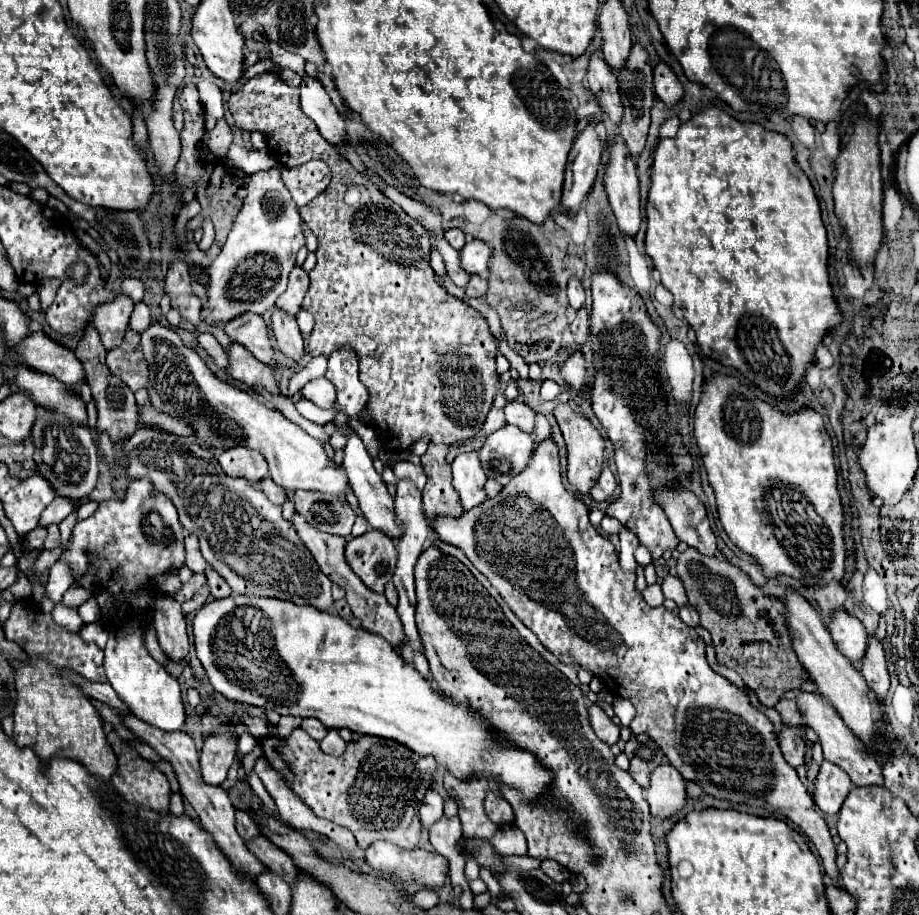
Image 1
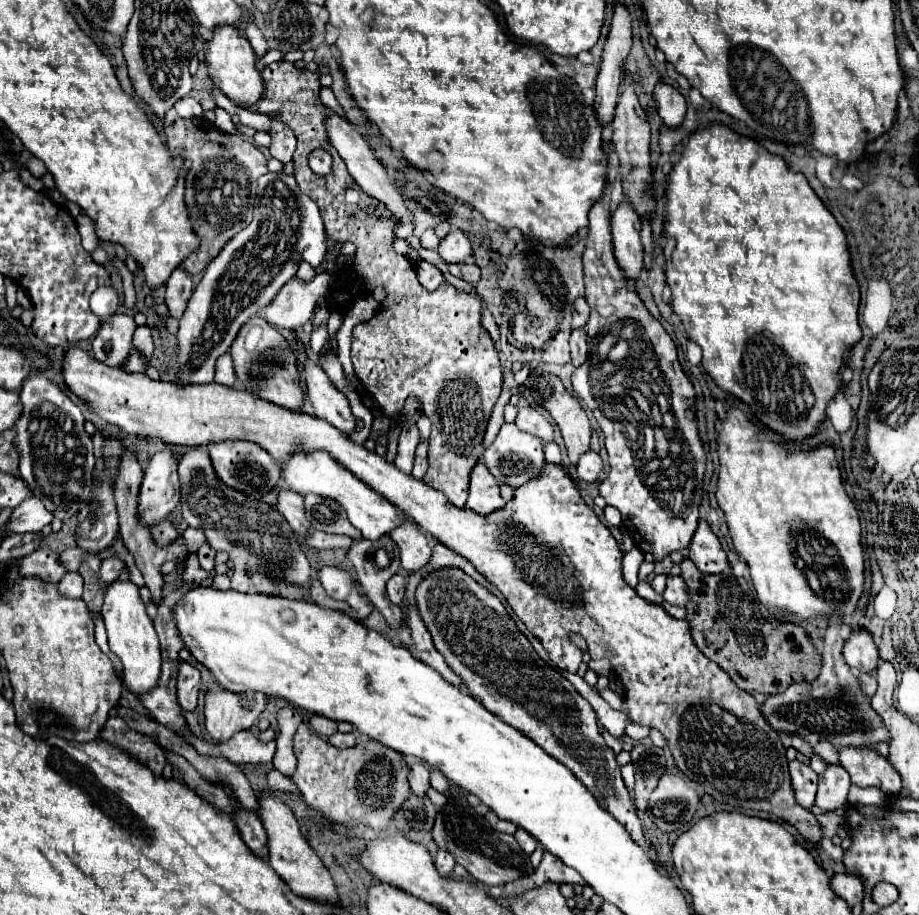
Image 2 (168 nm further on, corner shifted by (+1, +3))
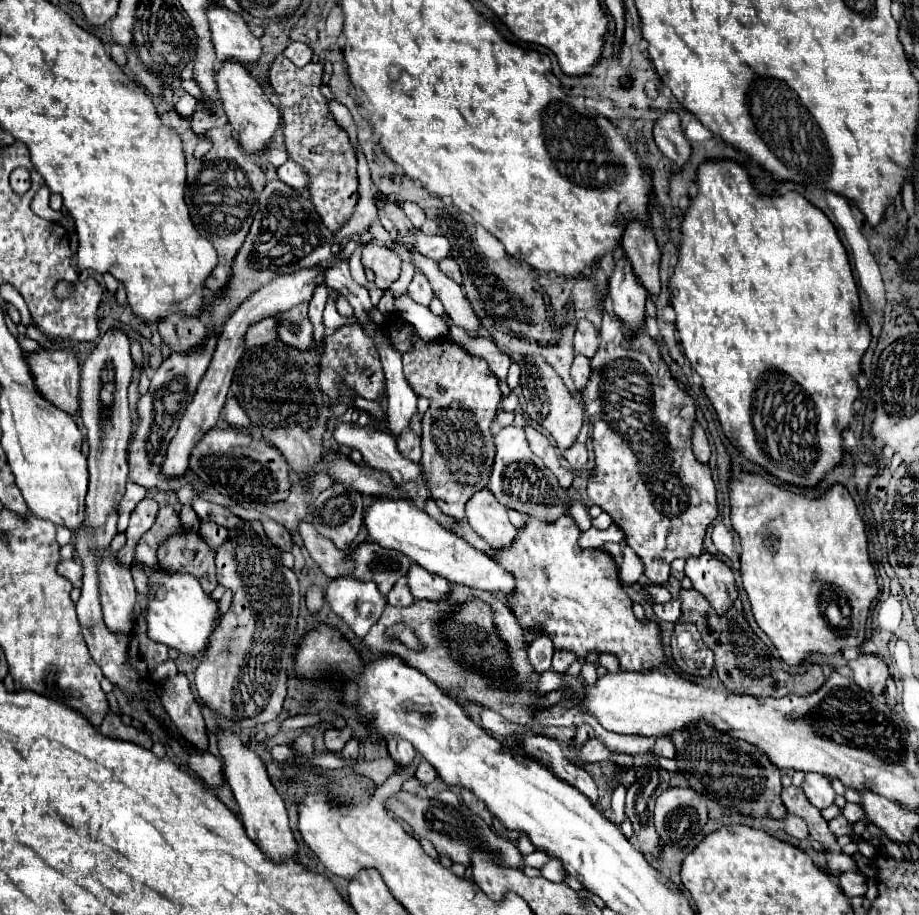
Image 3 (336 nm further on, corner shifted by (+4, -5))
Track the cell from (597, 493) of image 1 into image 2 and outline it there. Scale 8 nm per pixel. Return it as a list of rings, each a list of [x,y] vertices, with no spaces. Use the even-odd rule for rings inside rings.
[[[588,451],[588,453],[584,453],[584,457],[578,461],[576,469],[578,469],[578,479],[580,479],[582,483],[586,483],[586,485],[598,483],[600,473],[602,473],[602,459],[600,459],[598,453]]]

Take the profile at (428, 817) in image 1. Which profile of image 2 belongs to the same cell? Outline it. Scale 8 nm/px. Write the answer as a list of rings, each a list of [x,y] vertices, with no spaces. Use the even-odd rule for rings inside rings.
[[[412,761],[410,763],[408,781],[410,781],[410,789],[412,789],[414,795],[418,795],[422,799],[428,795],[428,789],[430,789],[430,773],[428,773],[426,765]]]

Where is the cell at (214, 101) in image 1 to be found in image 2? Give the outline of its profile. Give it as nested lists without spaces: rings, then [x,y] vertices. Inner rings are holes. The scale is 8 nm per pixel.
[[[216,107],[216,109],[214,109],[214,115],[216,115],[214,125],[216,125],[216,129],[218,129],[218,131],[222,131],[222,133],[234,133],[234,131],[236,131],[234,123],[230,121],[232,117],[230,117],[230,115],[228,115],[224,109]]]

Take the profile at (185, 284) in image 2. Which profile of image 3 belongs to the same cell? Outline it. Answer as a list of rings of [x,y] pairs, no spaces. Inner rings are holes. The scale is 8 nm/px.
[[[169,315],[159,323],[159,335],[175,353],[189,353],[201,347],[209,333],[199,319],[185,319],[181,315]]]

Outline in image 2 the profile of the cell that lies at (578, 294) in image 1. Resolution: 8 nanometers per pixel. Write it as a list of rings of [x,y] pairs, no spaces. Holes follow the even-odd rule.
[[[578,297],[574,301],[574,311],[572,311],[572,327],[584,327],[588,321],[588,303],[584,301],[584,297]]]

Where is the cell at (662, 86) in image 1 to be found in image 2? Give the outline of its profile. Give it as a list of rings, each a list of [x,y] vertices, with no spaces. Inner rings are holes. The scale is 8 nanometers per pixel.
[[[658,81],[654,89],[654,99],[662,121],[670,127],[678,127],[686,115],[686,99],[672,85]]]

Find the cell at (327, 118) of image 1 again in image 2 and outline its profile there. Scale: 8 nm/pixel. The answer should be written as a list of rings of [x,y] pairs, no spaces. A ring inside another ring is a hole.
[[[328,109],[328,115],[326,115],[326,119],[324,119],[324,125],[326,125],[326,133],[328,133],[328,139],[330,139],[330,145],[332,145],[332,147],[338,151],[338,155],[344,159],[350,175],[352,175],[354,181],[362,187],[362,191],[368,193],[368,195],[372,195],[374,199],[382,201],[382,203],[384,203],[394,215],[398,215],[402,221],[404,221],[404,219],[412,221],[412,215],[406,211],[404,201],[402,201],[402,197],[400,197],[400,191],[394,187],[394,181],[388,177],[388,173],[384,171],[384,167],[376,161],[370,145],[368,145],[366,139],[360,135],[358,127],[352,125],[346,117],[342,117],[342,115],[338,115],[338,113],[330,111],[330,109]]]

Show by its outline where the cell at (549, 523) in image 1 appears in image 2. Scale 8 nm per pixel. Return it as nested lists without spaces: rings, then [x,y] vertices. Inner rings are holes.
[[[72,347],[64,359],[64,381],[68,389],[90,403],[90,407],[108,423],[118,425],[124,433],[158,439],[162,443],[184,445],[184,447],[202,447],[214,441],[252,441],[266,449],[276,461],[284,461],[292,451],[294,443],[302,443],[308,451],[324,449],[332,453],[340,463],[346,465],[356,477],[372,485],[380,495],[388,497],[404,515],[412,517],[434,539],[452,551],[466,557],[486,579],[492,583],[528,627],[532,635],[540,639],[552,663],[566,671],[578,671],[582,651],[568,641],[570,633],[578,633],[588,643],[588,653],[592,659],[608,659],[616,679],[626,689],[626,713],[630,721],[646,727],[658,729],[676,761],[676,767],[692,781],[700,783],[702,789],[712,795],[718,803],[768,811],[776,817],[788,821],[798,829],[798,833],[818,845],[822,839],[822,827],[816,817],[798,805],[788,773],[786,749],[778,739],[778,733],[768,725],[760,713],[758,701],[738,689],[738,685],[724,673],[714,661],[700,653],[692,639],[692,631],[686,621],[670,617],[662,605],[642,599],[622,575],[622,557],[616,539],[602,525],[596,513],[584,503],[574,481],[568,477],[564,467],[554,463],[544,463],[542,471],[528,483],[514,489],[514,497],[498,511],[488,515],[478,515],[470,509],[456,509],[444,493],[426,487],[422,481],[412,475],[400,473],[394,465],[386,463],[376,453],[368,453],[362,445],[354,445],[348,435],[328,421],[318,419],[308,413],[298,413],[264,401],[244,389],[224,387],[218,383],[206,385],[182,385],[180,381],[152,381],[144,373],[126,373],[118,367],[102,365],[92,359],[86,351]]]

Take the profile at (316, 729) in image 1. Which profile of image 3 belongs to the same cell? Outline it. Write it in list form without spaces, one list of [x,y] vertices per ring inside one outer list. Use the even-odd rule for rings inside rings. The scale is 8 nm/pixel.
[[[349,727],[329,729],[329,731],[325,731],[323,741],[325,741],[325,747],[327,747],[331,753],[339,753],[351,737],[353,737],[353,731],[351,731]]]

